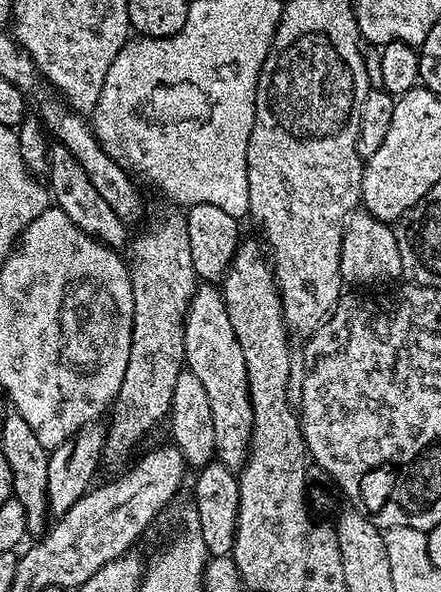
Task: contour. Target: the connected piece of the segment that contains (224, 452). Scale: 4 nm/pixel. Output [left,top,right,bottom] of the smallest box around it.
[183,282,253,470]

